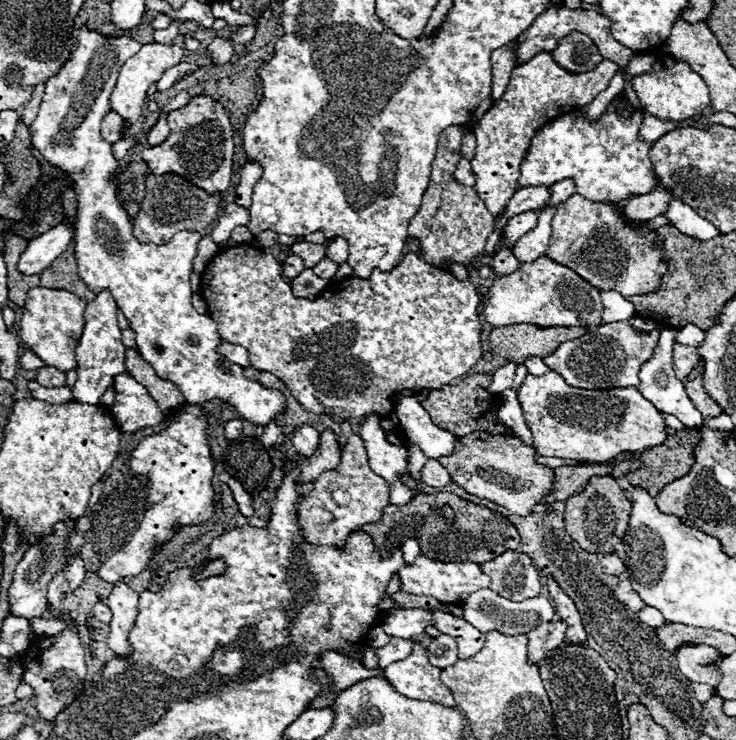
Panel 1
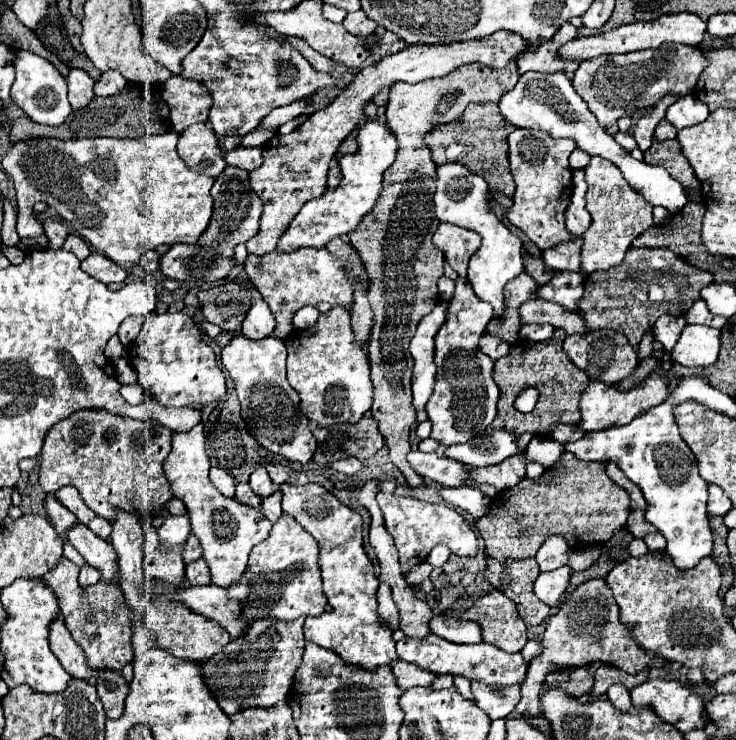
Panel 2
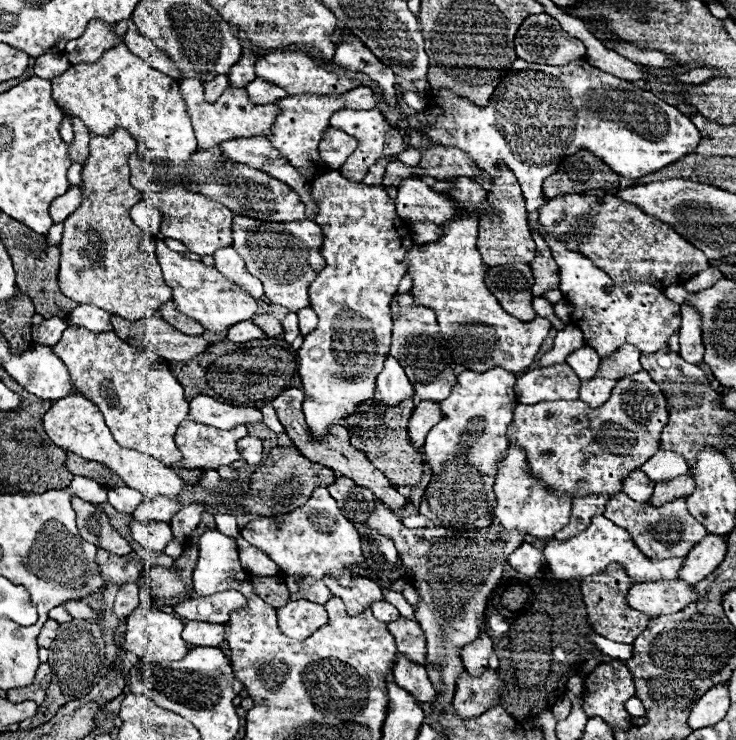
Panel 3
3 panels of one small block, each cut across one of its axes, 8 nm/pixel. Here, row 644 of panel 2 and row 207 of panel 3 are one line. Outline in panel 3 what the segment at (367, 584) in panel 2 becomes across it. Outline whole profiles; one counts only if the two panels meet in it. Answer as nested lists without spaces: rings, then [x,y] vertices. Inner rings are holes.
[[[326,172],[312,182],[312,196],[318,202],[318,214],[314,222],[320,224],[324,232],[322,256],[326,258],[326,268],[310,284],[310,306],[318,314],[320,322],[314,332],[304,336],[304,344],[298,350],[298,374],[302,378],[304,404],[302,412],[312,436],[328,436],[330,426],[344,426],[344,420],[356,412],[356,408],[374,398],[376,376],[384,368],[384,360],[390,350],[390,300],[398,290],[402,276],[408,272],[406,254],[408,244],[400,238],[388,240],[386,236],[412,236],[408,224],[396,216],[394,200],[382,186],[366,186],[362,182],[352,182],[340,172]]]

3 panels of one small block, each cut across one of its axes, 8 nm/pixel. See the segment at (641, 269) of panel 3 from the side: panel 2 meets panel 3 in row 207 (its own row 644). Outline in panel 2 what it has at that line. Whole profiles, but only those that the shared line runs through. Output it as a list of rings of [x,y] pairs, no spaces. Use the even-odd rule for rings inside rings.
[[[602,578],[584,582],[578,586],[570,596],[562,598],[562,604],[554,616],[550,616],[546,624],[546,632],[542,636],[542,652],[536,656],[526,672],[522,688],[522,700],[514,708],[514,716],[522,718],[536,718],[538,710],[538,692],[542,690],[544,676],[552,668],[570,668],[570,666],[584,666],[584,664],[616,664],[626,672],[640,672],[644,668],[660,668],[664,660],[644,652],[630,636],[630,632],[618,622],[618,606]]]

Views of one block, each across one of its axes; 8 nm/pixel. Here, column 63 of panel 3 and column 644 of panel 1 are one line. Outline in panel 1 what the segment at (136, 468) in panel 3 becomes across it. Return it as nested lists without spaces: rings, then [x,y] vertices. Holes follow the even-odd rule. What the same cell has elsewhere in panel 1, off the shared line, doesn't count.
[[[556,372],[544,376],[526,374],[518,388],[518,400],[526,414],[534,446],[542,456],[606,462],[620,452],[652,448],[666,440],[666,422],[662,414],[644,400],[636,388],[584,390],[564,382]]]

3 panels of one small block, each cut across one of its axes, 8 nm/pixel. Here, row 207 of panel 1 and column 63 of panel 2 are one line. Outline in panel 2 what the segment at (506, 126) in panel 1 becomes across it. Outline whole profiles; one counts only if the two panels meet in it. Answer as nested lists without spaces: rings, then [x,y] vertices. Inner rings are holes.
[[[64,486],[64,488],[60,488],[56,494],[52,494],[52,496],[56,496],[56,500],[60,502],[60,504],[64,504],[72,514],[76,514],[76,518],[80,518],[80,522],[82,524],[88,524],[96,514],[82,502],[82,498],[80,498],[80,494],[72,488],[72,486]]]

